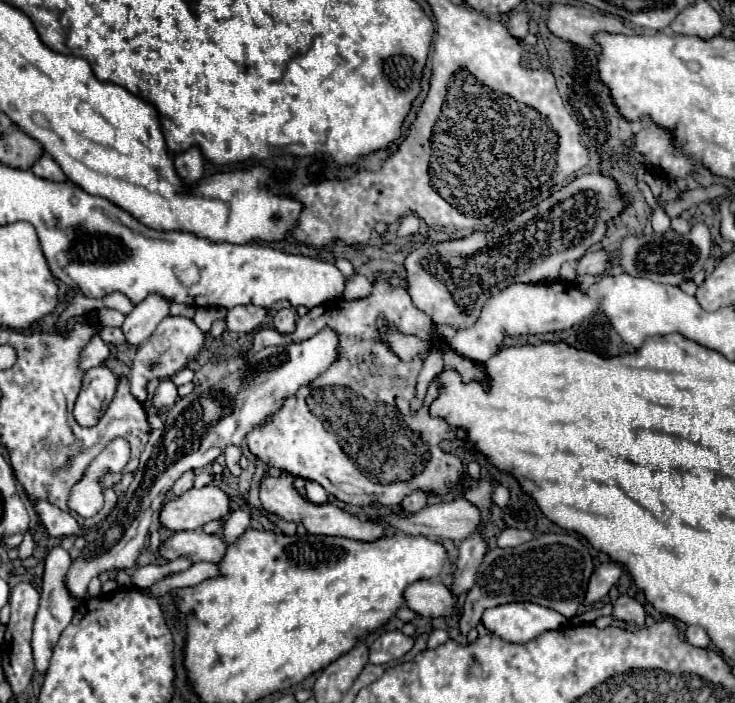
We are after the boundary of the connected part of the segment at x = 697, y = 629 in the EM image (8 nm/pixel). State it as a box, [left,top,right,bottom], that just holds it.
[684,626,710,648]

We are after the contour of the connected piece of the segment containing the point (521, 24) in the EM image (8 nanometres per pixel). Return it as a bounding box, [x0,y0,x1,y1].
[506,10,530,40]

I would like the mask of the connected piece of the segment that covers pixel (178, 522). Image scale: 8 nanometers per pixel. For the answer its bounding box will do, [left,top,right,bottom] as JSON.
[160,484,230,532]

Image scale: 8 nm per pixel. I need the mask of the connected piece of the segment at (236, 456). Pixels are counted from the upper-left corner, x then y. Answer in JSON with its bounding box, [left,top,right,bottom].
[224,446,242,476]

